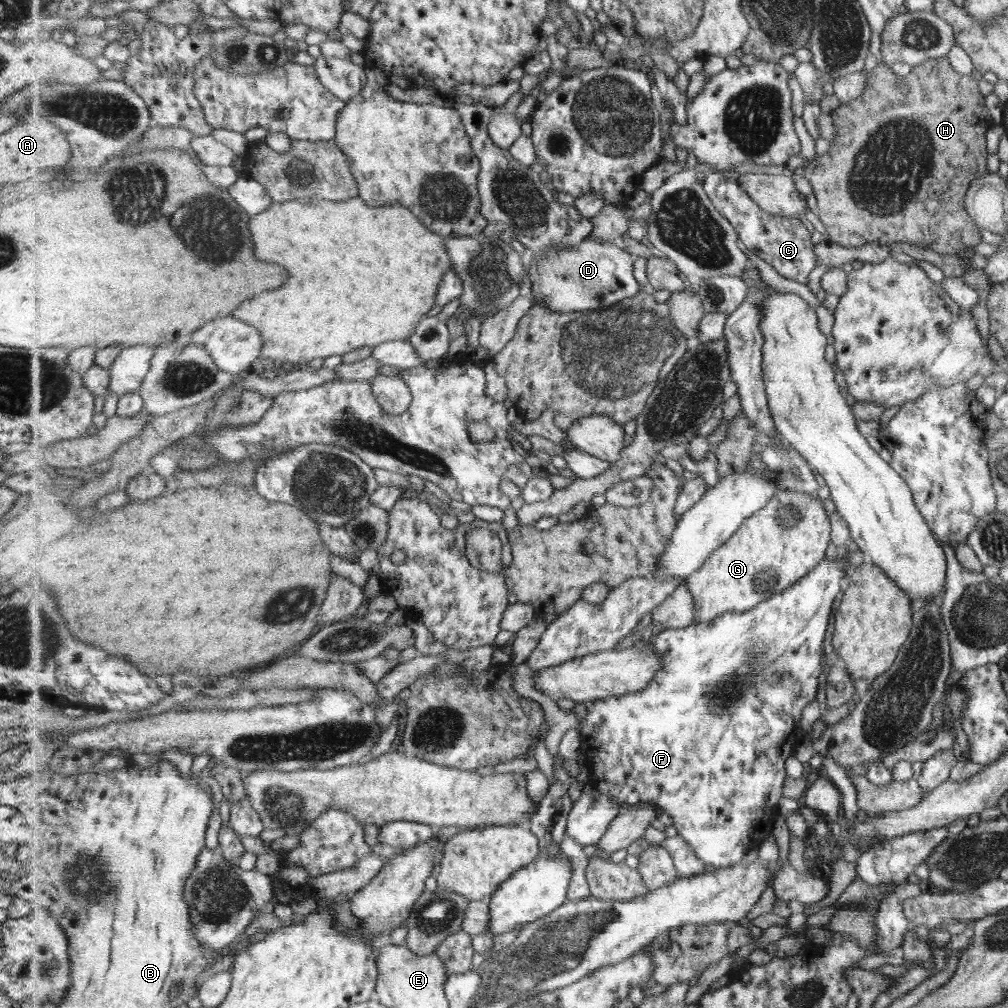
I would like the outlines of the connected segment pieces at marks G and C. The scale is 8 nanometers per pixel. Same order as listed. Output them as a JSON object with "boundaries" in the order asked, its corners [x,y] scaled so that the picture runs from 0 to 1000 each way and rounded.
{"boundaries":[[[[775,486],[761,502],[744,512],[680,580],[688,588],[690,619],[725,607],[742,607],[768,589],[785,583],[813,563],[824,540],[824,515],[809,490]]],[[[700,171],[698,188],[711,208],[729,224],[735,241],[765,263],[775,275],[800,283],[803,280],[803,272],[813,264],[809,242],[805,240],[805,226],[801,226],[801,217],[761,210],[749,201],[732,177],[716,172]]]]}

